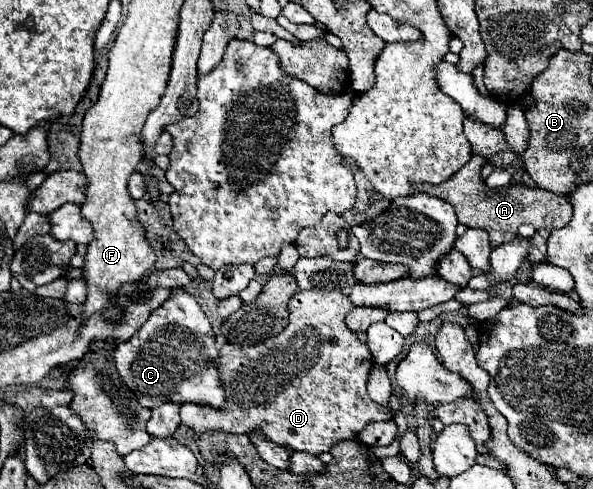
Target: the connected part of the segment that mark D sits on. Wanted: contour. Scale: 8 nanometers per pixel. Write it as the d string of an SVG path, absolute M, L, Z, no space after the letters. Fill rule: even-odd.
M299 290L289 300L287 308L291 312L289 324L281 334L251 348L237 348L229 342L221 346L217 366L225 380L227 406L223 410L213 410L211 406L203 404L183 404L183 426L193 430L195 434L245 434L255 428L261 428L275 444L317 456L321 452L329 452L331 446L343 438L355 438L365 424L391 418L389 408L375 404L367 396L365 384L373 366L373 358L367 344L359 342L359 338L351 334L351 330L347 330L345 326L345 314L353 308L351 300L341 290Z

